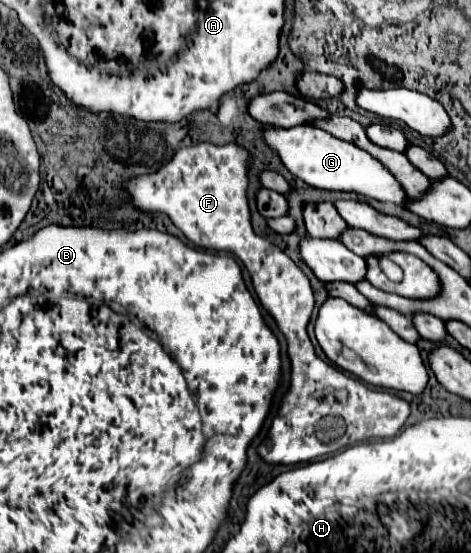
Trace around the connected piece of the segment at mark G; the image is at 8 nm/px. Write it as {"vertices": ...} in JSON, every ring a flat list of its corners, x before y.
{"vertices":[[265,126,265,142,281,156,287,170,301,178,305,184,335,192,355,192,379,202,391,202,405,206,411,198,399,186,397,178,369,152,331,136,329,132,315,126,295,126,295,128,275,128]]}

